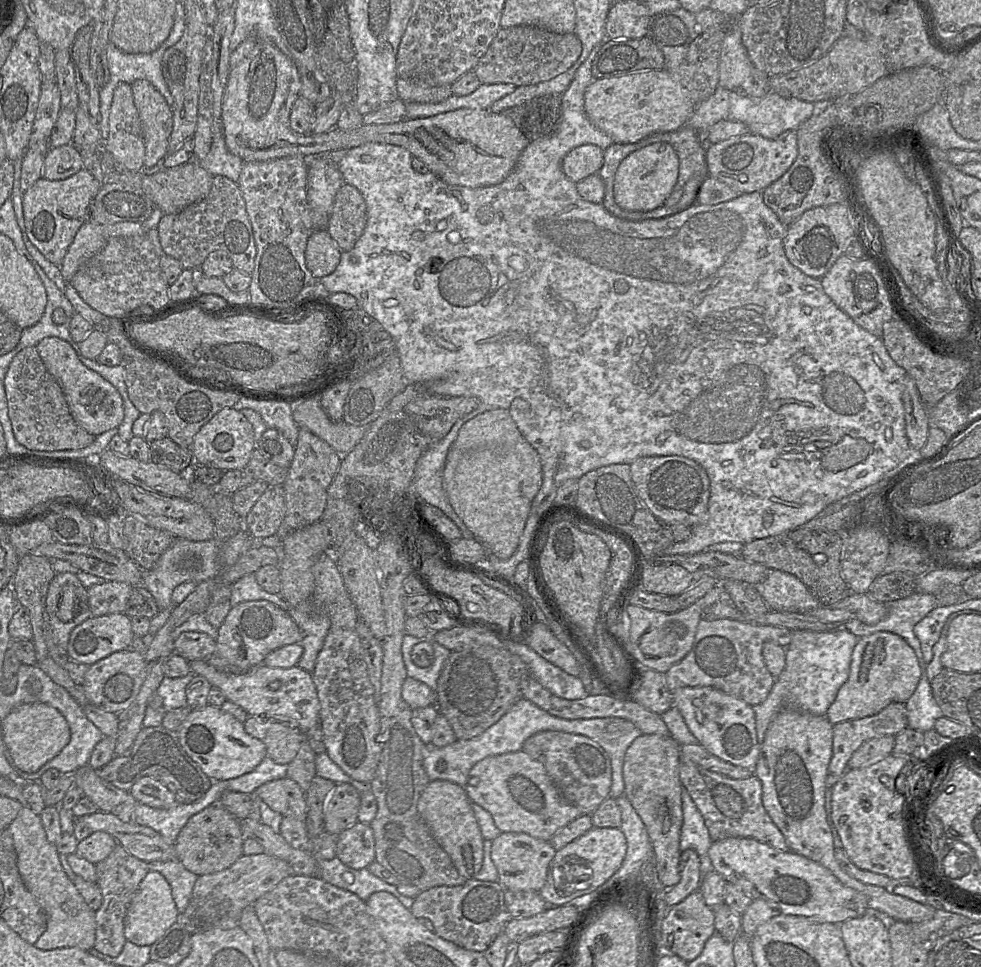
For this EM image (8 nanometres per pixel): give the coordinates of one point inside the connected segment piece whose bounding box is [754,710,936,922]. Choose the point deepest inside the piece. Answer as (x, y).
(792, 766)

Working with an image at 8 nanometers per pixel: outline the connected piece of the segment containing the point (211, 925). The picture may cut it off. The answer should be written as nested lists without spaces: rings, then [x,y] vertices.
[[[263,854],[242,855],[225,870],[199,876],[184,912],[179,913],[179,923],[190,934],[210,929],[232,929],[239,926],[242,911],[265,893],[273,890],[284,878],[293,875],[291,867],[283,860]]]

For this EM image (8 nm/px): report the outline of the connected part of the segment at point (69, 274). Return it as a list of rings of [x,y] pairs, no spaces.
[[[86,221],[76,236],[60,266],[64,280],[69,283],[80,267],[97,254],[113,237],[147,235],[141,222],[118,222],[101,225]]]

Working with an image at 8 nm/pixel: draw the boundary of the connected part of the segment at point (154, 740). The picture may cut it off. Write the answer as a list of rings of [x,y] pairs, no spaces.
[[[161,725],[143,727],[129,753],[114,756],[108,764],[98,770],[98,773],[103,780],[124,791],[130,791],[131,787],[142,777],[153,777],[173,793],[178,803],[185,804],[202,798],[214,782],[183,749],[177,732],[170,731]]]

